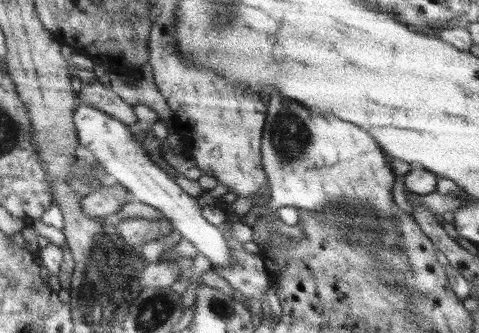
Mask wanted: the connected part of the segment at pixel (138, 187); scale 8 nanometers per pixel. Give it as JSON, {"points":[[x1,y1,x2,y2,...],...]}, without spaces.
{"points":[[82,105,74,112,74,124,78,131,78,140,84,148,87,148,96,158,99,167,112,180,126,187,135,200,148,204,162,212,171,222,174,230,190,241,200,255,208,257,212,266,229,266,233,256,230,254,225,236,222,236,220,227,210,224,204,215,196,198,191,194,184,194,182,188,168,178,158,166,154,166,148,156,144,154,143,146,132,138,132,132,117,120,116,117,102,112,89,105]]}

